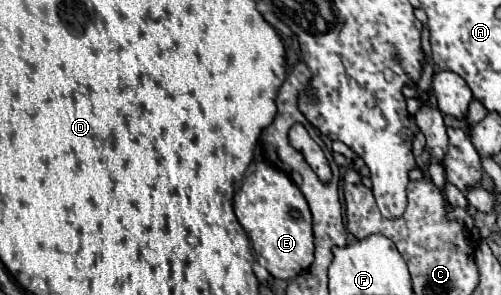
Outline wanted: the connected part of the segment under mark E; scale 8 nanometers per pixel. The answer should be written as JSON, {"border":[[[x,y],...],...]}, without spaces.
{"border":[[[258,163],[256,171],[244,177],[242,187],[234,195],[234,213],[238,217],[238,223],[248,233],[256,259],[262,267],[268,269],[268,273],[276,279],[294,279],[298,273],[306,271],[314,261],[314,241],[312,241],[312,215],[308,209],[308,203],[302,195],[302,191],[278,169],[268,167],[266,163]]]}

